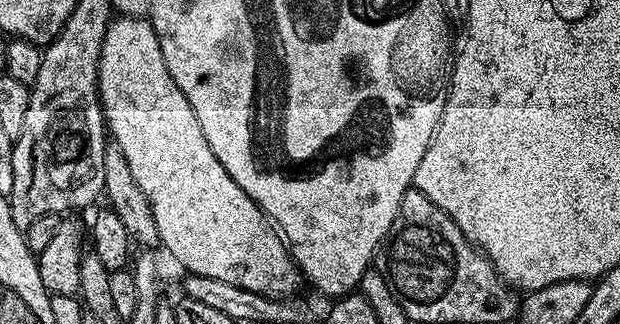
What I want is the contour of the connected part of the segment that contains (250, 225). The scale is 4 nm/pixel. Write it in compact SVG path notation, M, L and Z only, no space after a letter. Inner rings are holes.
M116 17L105 32L99 57L99 102L103 106L103 120L114 145L129 160L129 169L141 184L141 192L153 208L162 249L167 249L187 274L213 276L249 288L266 298L290 298L301 283L299 267L291 258L291 251L278 229L263 209L245 192L213 156L213 148L197 124L197 116L181 88L175 86L169 68L161 56L157 32L146 17Z

